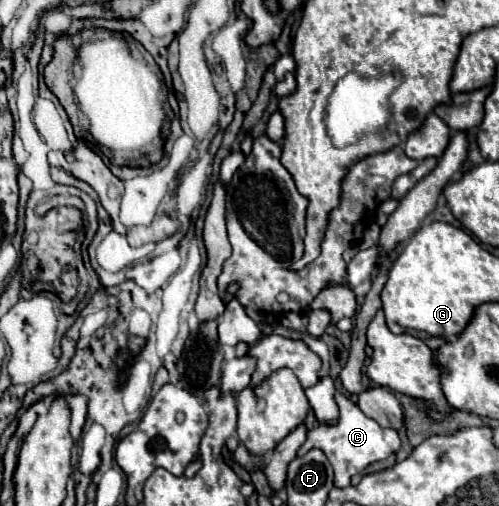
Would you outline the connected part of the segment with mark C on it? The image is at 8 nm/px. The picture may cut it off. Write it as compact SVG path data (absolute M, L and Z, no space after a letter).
M335 392L335 400L339 406L339 420L335 424L319 424L313 430L309 430L305 444L299 448L297 456L307 454L311 448L319 448L325 452L327 460L331 462L335 470L335 486L345 488L351 484L351 476L363 472L371 462L385 460L387 456L395 454L401 448L401 440L397 430L393 428L383 428L369 416L361 412L361 408L347 398L343 392Z

